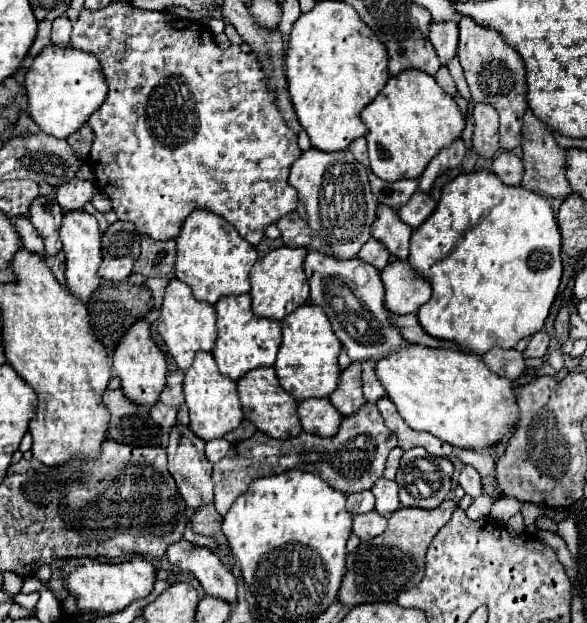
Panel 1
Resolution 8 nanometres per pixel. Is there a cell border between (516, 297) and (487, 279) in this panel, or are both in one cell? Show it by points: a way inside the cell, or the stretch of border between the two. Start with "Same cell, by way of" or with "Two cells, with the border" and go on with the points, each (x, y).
Same cell, by way of (500, 295)

